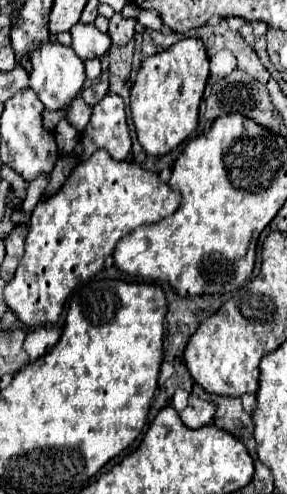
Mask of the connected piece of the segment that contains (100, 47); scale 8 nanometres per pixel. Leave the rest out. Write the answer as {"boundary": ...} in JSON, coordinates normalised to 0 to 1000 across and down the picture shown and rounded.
{"boundary":[[[275,45],[247,57],[247,73],[254,73],[254,101],[282,121],[345,117],[345,113],[373,109],[373,101],[387,97],[380,69],[345,65],[331,49]]]}

